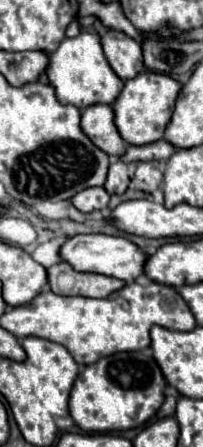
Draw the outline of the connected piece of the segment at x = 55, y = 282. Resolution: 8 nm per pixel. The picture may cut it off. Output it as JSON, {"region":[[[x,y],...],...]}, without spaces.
{"region":[[[59,262],[47,268],[49,286],[59,296],[85,296],[85,298],[107,298],[115,290],[123,288],[125,282],[103,276],[103,274],[89,274],[77,272],[67,262]]]}

